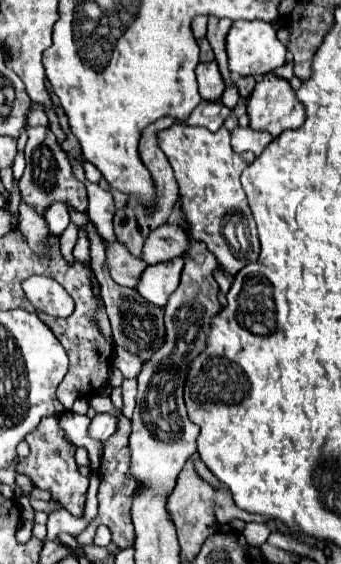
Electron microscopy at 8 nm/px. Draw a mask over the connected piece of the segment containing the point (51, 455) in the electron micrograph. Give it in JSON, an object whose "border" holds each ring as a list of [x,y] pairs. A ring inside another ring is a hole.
{"border":[[[58,416],[42,418],[40,426],[36,430],[32,430],[32,434],[28,434],[26,442],[30,446],[30,454],[28,454],[28,458],[18,462],[18,470],[24,476],[28,476],[34,482],[36,488],[50,490],[54,502],[58,502],[72,516],[80,518],[84,514],[88,478],[84,478],[78,472],[78,466],[76,466],[76,460],[74,460],[76,446],[72,446],[72,442],[68,442],[64,430],[60,428],[60,418]]]}

